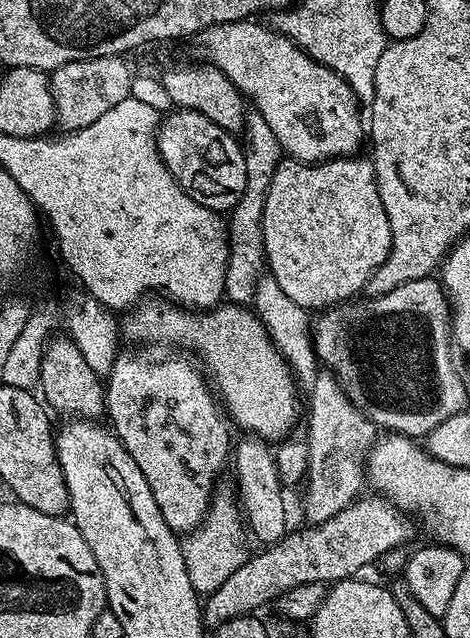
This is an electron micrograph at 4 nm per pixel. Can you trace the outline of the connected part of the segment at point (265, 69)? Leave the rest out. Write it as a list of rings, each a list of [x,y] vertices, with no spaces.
[[[258,20],[216,24],[197,35],[196,43],[209,65],[224,72],[243,95],[254,98],[256,112],[268,120],[268,128],[276,132],[276,140],[280,140],[283,151],[293,161],[328,162],[331,158],[357,155],[362,138],[364,142],[364,114],[358,111],[360,106],[352,88],[339,74],[307,56],[293,40],[266,26],[261,26]]]

